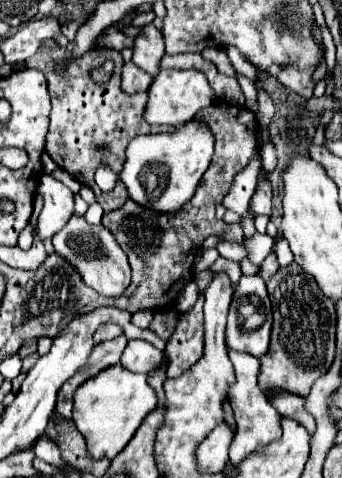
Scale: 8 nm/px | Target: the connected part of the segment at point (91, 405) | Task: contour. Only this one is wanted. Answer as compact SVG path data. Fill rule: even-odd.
M121 363L99 371L93 379L87 379L75 389L73 421L87 441L87 451L93 459L113 459L135 435L143 419L157 407L157 395L147 381L147 375L133 373Z

